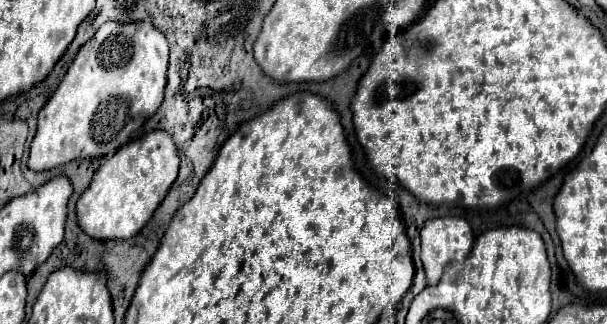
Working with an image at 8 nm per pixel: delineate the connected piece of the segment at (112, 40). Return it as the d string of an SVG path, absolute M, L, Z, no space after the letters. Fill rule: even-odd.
M150 19L136 23L104 23L96 35L84 43L64 75L62 83L48 99L48 103L38 113L38 131L30 145L28 167L32 171L48 171L66 165L76 159L94 159L116 153L124 143L130 141L132 133L152 117L162 99L166 87L168 69L168 41L162 31L158 31Z

